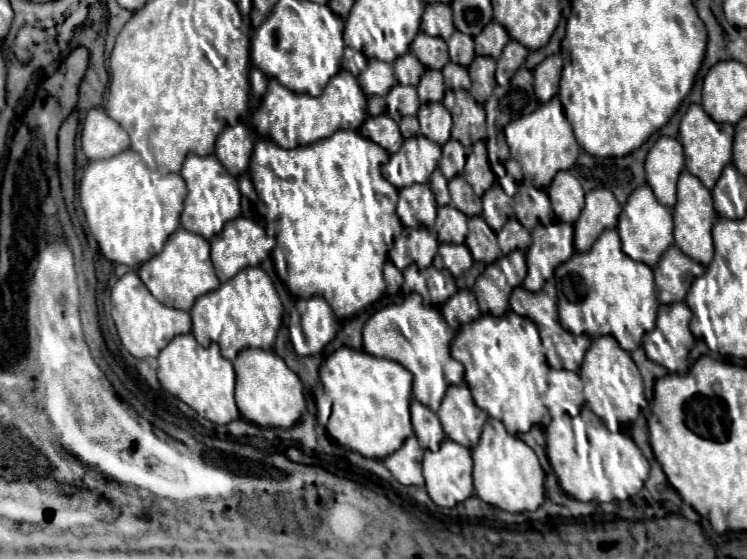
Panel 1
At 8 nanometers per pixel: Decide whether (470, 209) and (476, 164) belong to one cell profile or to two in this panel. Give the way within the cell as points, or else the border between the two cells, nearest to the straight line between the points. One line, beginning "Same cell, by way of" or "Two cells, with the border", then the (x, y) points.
Two cells, with the border (462, 175), (465, 178), (465, 181), (467, 181), (467, 183), (469, 183), (469, 185), (473, 188), (473, 191), (478, 196), (482, 196)

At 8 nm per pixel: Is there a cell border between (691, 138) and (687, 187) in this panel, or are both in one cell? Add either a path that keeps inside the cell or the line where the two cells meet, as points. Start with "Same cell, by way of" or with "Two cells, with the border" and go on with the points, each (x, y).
Two cells, with the border (685, 169), (691, 175), (697, 177), (707, 189), (712, 190)

